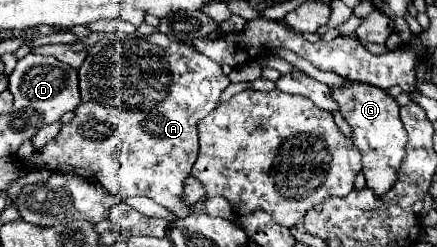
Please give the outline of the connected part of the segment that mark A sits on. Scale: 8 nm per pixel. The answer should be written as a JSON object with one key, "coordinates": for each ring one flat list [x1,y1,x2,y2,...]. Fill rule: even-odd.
{"coordinates":[[106,33,104,39,100,39,88,53,86,61,82,63,82,67,78,69,78,75,80,75,80,93,82,93,82,103,80,107,76,107,74,111,74,119,66,125,62,125,60,133,48,141,44,147,36,149,28,159,20,159,20,165,26,167,26,161,32,169,48,169,48,171,62,171,62,173,76,173,76,175,82,175,86,179,92,179,92,181,98,181,108,193,112,195,118,195,118,197,132,197,132,195,146,195,150,199,154,199,156,203,160,203,162,207,170,209,176,217,182,217,182,215,188,215,188,207,184,203,178,201,178,195,182,193,182,185,184,185,184,179,190,175,192,171,192,165,196,163,196,157,198,157,198,131,196,131,196,123,206,117,212,109,218,107,220,103,220,95,222,91,230,85,230,79,222,73,220,65,214,63,212,59,208,59,206,55,202,55,200,51,196,51,192,45,186,45,186,43,178,43,178,41,170,41,166,35,162,33,152,33,152,35,140,35,140,33]]}

